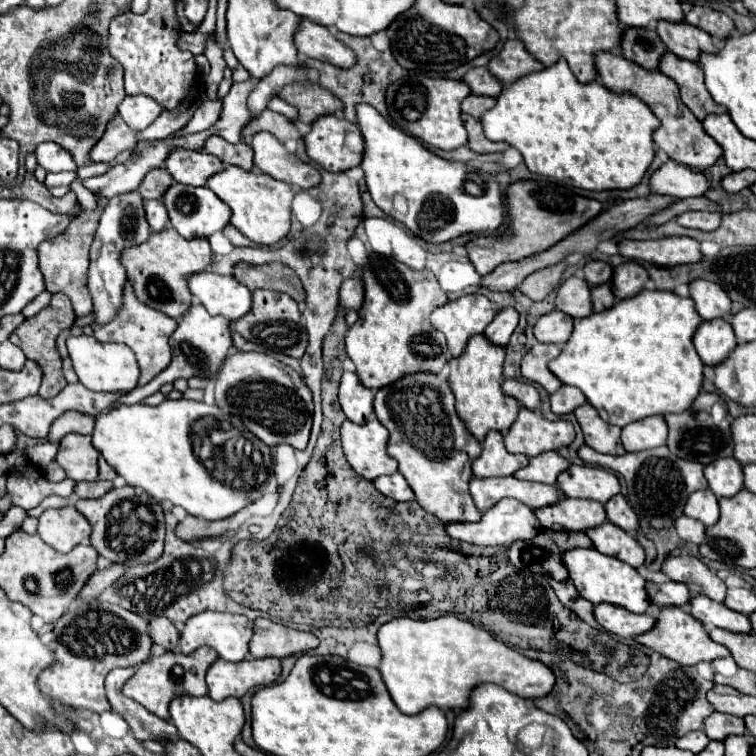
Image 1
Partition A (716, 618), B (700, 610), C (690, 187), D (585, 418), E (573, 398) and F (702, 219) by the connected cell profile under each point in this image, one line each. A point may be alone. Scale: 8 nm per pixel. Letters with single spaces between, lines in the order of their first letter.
A B
C
D
E
F

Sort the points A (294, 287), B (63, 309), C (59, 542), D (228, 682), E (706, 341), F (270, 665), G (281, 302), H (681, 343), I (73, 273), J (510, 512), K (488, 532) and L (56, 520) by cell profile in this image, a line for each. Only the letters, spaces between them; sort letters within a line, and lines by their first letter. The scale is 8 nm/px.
A
B
C L
D F
E
G
H
I
J K

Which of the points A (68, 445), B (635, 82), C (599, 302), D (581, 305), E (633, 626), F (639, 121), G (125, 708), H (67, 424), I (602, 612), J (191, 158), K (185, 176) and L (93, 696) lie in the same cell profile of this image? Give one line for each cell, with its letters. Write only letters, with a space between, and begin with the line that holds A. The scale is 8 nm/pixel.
A
B
C
D
E I
F
G
H
J K
L

